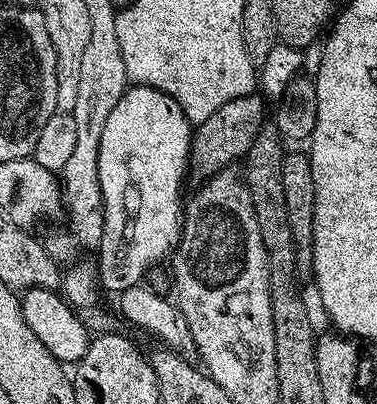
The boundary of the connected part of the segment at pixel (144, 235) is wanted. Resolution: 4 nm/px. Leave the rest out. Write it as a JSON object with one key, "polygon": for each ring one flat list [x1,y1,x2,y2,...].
{"polygon":[[136,84,130,85,126,90,125,94,119,100,115,108,112,109,110,116,107,118,106,127,103,128,102,139,99,140,99,150,98,150,98,180,99,180,99,188,101,189,102,194,102,204,104,206,105,212,105,227,103,228,103,238,105,241,100,243,99,249,101,249,101,262,99,261,99,282,102,287,105,286,109,290,114,290,114,292,120,292,122,290,126,290,127,288,131,288,132,286,138,285,142,281,141,278,145,273,148,272,149,266,153,266,156,264,160,258,168,259,170,257,171,251,176,247,178,238,181,237,181,220,183,217,183,194,181,198,181,181,184,180,185,174,187,178,187,171,189,170,189,148,193,144,193,132,194,127,191,125,189,118,183,112,183,108,177,103,177,101,170,96,170,94,165,94,161,90,156,90,155,88,151,88,150,86,139,86]]}

